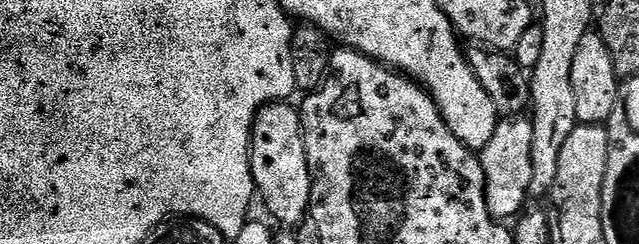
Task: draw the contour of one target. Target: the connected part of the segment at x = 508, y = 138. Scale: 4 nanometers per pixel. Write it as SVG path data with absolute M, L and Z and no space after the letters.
M527 118L500 119L493 138L478 153L487 179L487 205L491 216L500 222L510 221L524 211L533 182L533 134L535 125Z

